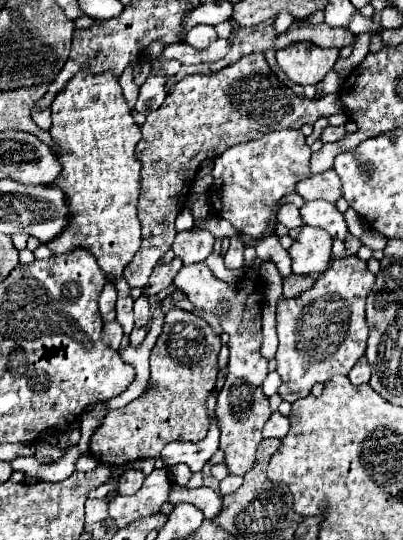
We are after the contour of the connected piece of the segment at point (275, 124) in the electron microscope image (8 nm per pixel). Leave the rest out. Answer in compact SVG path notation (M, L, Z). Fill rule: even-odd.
M254 51L250 55L244 55L234 65L228 65L220 71L206 73L206 75L186 75L182 81L176 83L174 91L166 97L160 109L146 115L146 123L142 125L142 141L136 145L136 155L142 161L142 175L140 175L140 199L138 199L138 219L142 223L142 245L130 265L124 269L124 277L130 287L144 287L148 283L148 277L154 269L154 265L160 261L160 257L172 247L172 241L176 237L174 221L176 215L182 211L182 207L188 201L188 191L196 179L198 165L204 159L214 159L226 149L230 149L236 143L242 143L246 139L262 137L270 131L280 129L300 129L306 123L314 123L322 115L338 113L342 103L338 101L338 95L324 95L320 101L310 101L306 97L298 97L290 87L286 87L274 71L266 63L264 51Z

